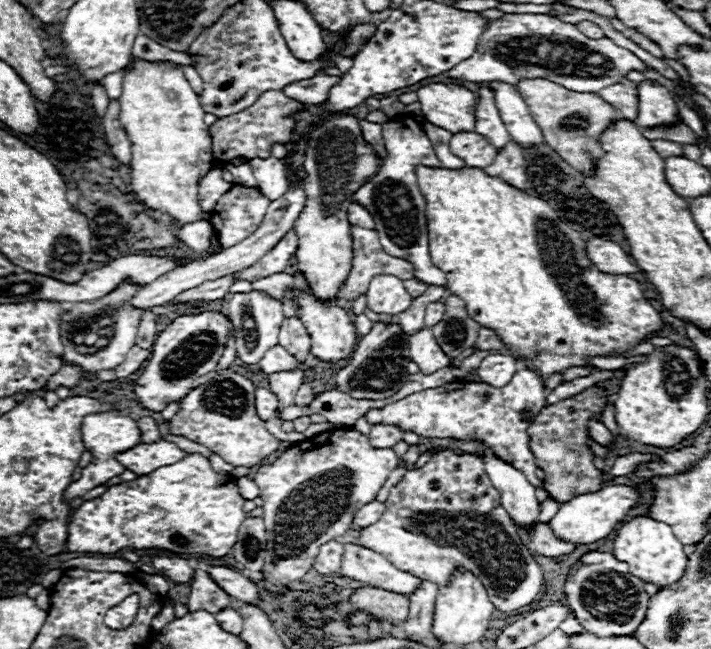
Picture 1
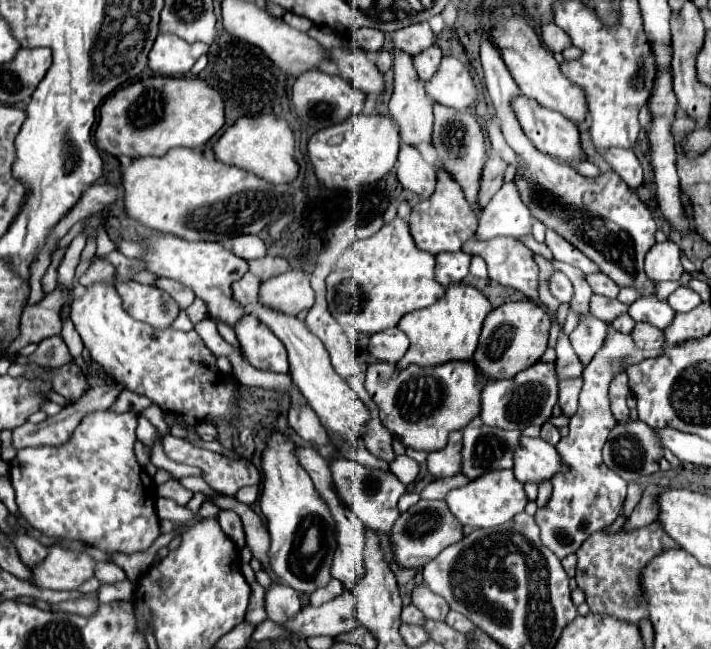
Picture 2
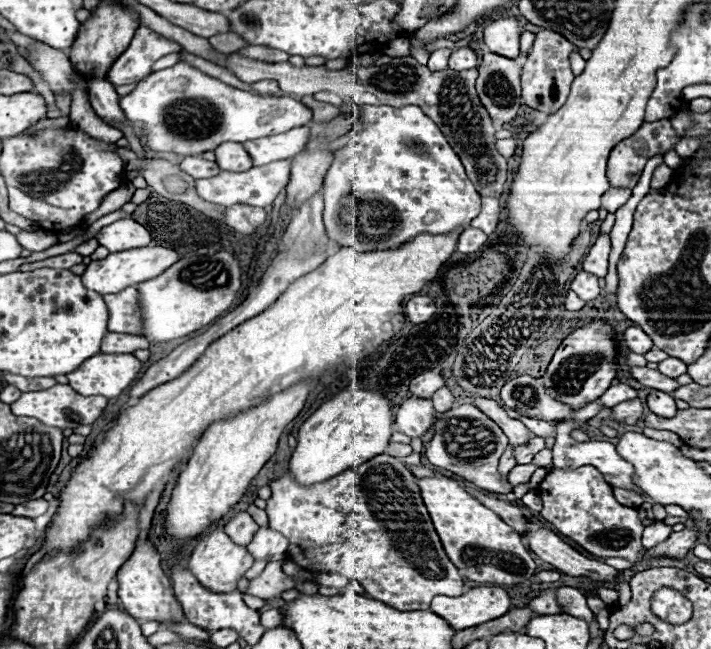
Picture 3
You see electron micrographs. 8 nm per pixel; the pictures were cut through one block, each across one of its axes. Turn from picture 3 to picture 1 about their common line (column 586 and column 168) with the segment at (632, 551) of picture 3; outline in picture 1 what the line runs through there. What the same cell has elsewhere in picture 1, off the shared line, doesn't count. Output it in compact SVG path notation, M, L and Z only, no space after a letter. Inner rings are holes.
M186 454L182 462L154 470L148 476L140 476L132 482L122 482L108 488L100 498L86 500L68 524L66 548L70 552L92 552L92 554L116 554L122 550L146 550L160 548L176 554L204 554L222 558L226 556L238 538L238 528L246 520L244 498L240 496L238 484L230 474L226 482L220 482L220 474L210 468L208 458L200 454Z

